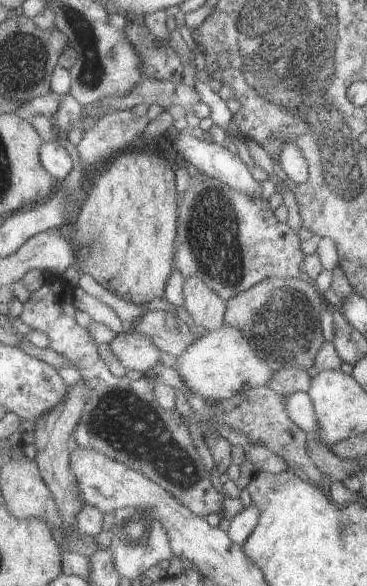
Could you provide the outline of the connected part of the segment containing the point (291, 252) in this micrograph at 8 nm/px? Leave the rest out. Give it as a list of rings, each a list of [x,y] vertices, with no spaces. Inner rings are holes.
[[[189,166],[191,186],[180,196],[181,216],[179,216],[175,267],[185,280],[195,278],[196,274],[215,289],[227,301],[239,296],[258,282],[269,277],[291,278],[302,275],[300,266],[304,254],[300,250],[300,241],[297,233],[287,224],[277,222],[275,210],[263,198],[255,198],[253,194],[241,194],[241,190],[228,187],[227,184],[201,172],[197,167]]]

